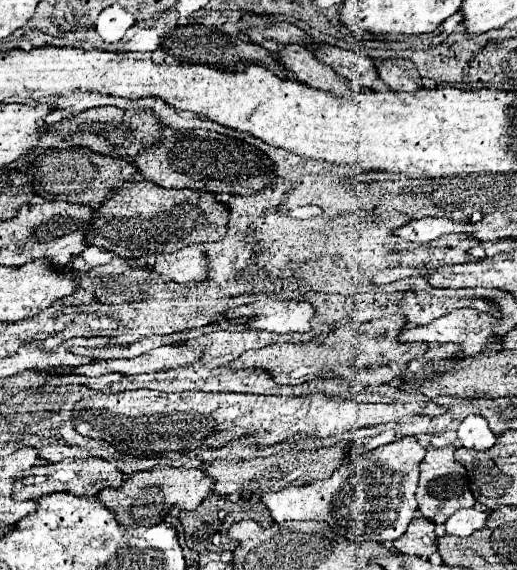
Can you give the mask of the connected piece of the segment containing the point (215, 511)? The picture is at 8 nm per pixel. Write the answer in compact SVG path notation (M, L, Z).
M208 495L202 505L194 511L180 511L180 521L184 525L184 535L186 535L186 545L200 553L200 551L234 551L238 547L238 541L228 537L228 529L232 523L242 521L242 519L254 519L258 521L262 527L270 527L274 521L270 517L268 507L262 501L254 501L254 499L238 499L238 501L230 501L228 497L222 495Z

